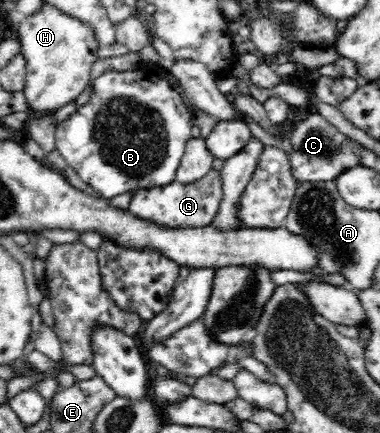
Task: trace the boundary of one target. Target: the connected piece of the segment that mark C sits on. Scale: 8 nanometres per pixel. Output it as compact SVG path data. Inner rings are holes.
M312 110L309 116L299 121L292 130L289 138L292 143L292 151L288 153L293 177L299 184L312 181L335 181L341 172L360 164L360 156L352 149L352 140L329 123L316 110Z

